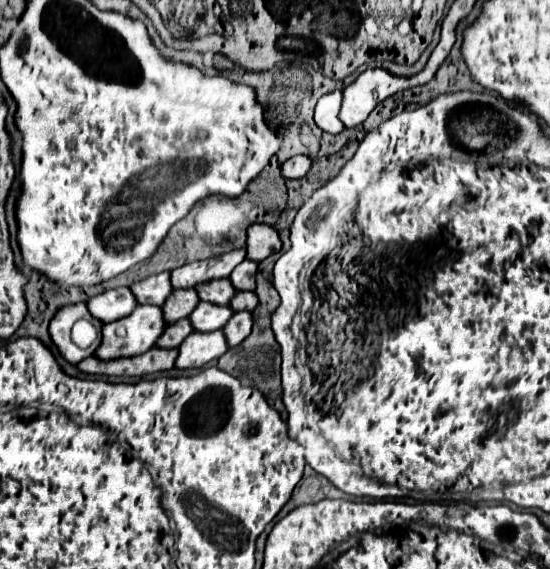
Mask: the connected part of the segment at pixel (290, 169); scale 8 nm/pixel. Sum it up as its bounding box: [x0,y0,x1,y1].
[281,156,311,180]

